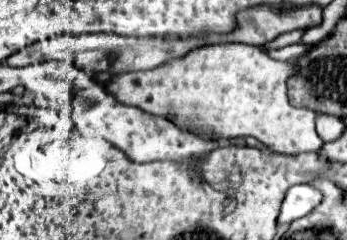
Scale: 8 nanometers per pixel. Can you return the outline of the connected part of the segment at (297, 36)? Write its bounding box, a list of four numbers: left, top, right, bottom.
[265,29,306,51]

